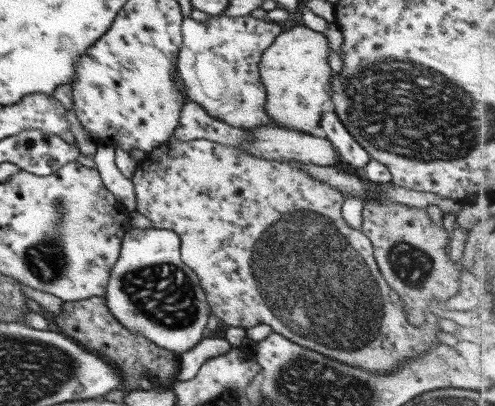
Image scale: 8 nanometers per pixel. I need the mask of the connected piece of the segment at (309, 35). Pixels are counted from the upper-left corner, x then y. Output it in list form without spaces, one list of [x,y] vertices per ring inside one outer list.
[[[302,23],[293,30],[282,32],[262,55],[259,62],[260,78],[266,88],[266,112],[276,126],[310,133],[321,122],[322,106],[331,99],[328,63],[328,39],[321,33],[310,30]]]

